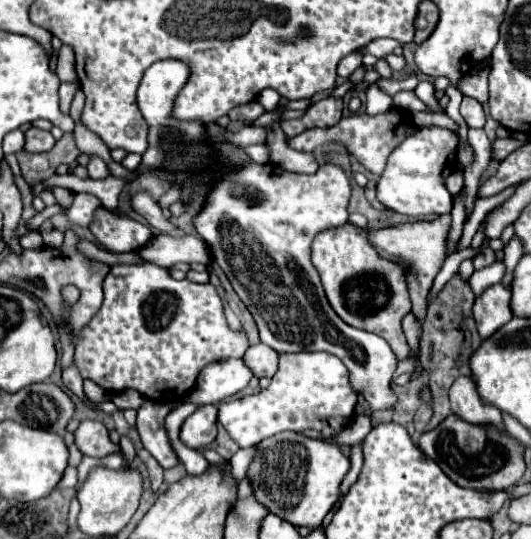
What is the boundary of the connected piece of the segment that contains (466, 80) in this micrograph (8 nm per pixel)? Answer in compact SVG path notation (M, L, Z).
M484 59L478 67L474 67L468 75L464 75L458 81L458 91L462 95L470 95L478 99L480 103L488 101L488 71L490 71L490 59Z

